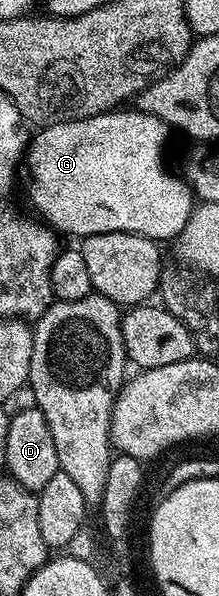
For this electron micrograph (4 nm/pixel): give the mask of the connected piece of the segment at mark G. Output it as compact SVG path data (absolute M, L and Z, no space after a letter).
M128 109L40 127L37 135L35 132L31 136L26 148L28 199L37 211L35 214L61 236L125 231L145 235L147 239L172 241L192 216L194 196L187 182L179 174L171 175L164 164L164 146L170 134L168 124L139 109L124 110Z

